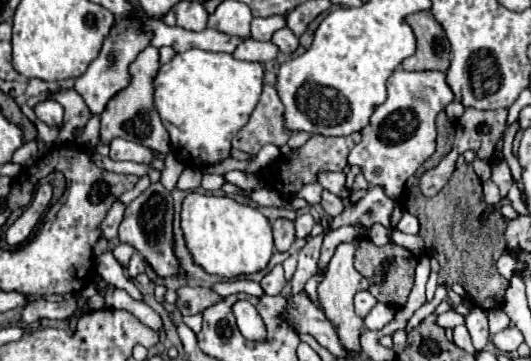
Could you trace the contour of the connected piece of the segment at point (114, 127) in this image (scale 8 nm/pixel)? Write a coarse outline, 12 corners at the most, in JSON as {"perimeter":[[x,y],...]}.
{"perimeter":[[158,48],[130,66],[132,82],[100,114],[100,142],[170,152],[154,106]]}

